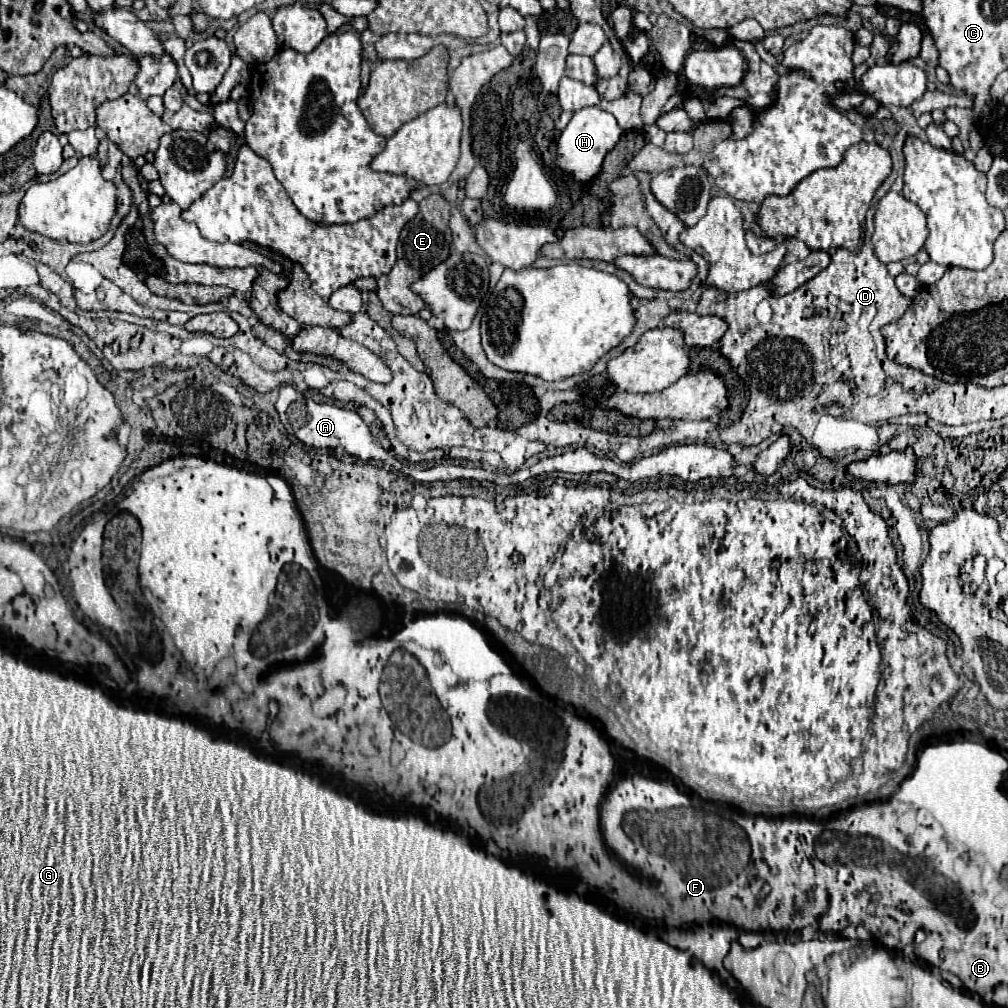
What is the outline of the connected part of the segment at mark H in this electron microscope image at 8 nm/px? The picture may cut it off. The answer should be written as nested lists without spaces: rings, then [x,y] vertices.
[[[596,106],[582,108],[582,110],[574,112],[572,120],[568,122],[568,126],[558,136],[556,164],[564,172],[568,172],[578,184],[586,184],[586,182],[594,180],[602,172],[604,158],[616,146],[620,134],[622,134],[622,130],[620,130],[616,118],[610,112],[604,112],[604,110],[596,108]]]

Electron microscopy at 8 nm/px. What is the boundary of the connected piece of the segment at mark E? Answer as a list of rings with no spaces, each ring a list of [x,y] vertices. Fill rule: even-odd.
[[[430,194],[420,202],[420,212],[414,220],[410,220],[398,242],[398,262],[394,264],[392,272],[378,278],[378,298],[382,306],[390,314],[418,314],[424,308],[424,300],[410,288],[412,282],[428,274],[428,270],[436,268],[440,262],[448,260],[450,244],[452,244],[452,230],[450,230],[450,206],[442,194]]]

